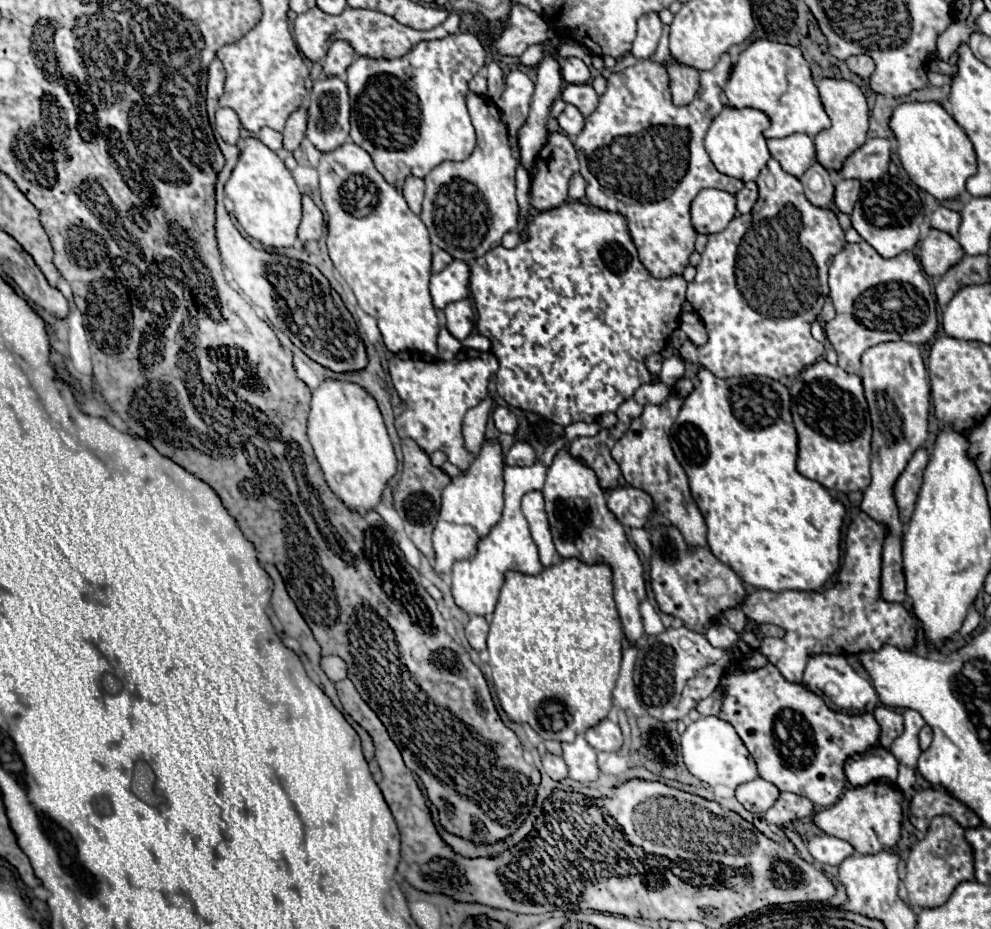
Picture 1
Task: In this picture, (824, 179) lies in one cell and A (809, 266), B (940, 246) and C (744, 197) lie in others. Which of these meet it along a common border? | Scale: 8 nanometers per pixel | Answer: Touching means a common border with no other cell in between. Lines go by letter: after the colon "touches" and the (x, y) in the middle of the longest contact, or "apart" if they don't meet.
A: touches (809, 200)
B: apart
C: apart

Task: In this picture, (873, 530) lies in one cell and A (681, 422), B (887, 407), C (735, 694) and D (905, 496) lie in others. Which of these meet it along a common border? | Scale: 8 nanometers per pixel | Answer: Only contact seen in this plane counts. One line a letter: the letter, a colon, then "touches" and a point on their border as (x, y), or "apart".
A: touches (789, 589)
B: touches (880, 555)
C: touches (783, 675)
D: apart

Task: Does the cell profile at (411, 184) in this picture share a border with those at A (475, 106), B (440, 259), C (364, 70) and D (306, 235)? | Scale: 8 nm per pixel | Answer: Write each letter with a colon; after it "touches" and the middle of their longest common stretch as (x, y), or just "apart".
A: touches (423, 196)
B: apart
C: touches (410, 175)
D: apart

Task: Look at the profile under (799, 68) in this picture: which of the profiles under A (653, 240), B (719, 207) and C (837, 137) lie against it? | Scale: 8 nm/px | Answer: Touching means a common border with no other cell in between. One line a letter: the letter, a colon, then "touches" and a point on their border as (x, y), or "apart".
A: touches (726, 81)
B: apart
C: touches (823, 109)

